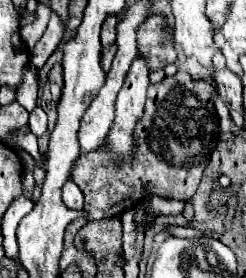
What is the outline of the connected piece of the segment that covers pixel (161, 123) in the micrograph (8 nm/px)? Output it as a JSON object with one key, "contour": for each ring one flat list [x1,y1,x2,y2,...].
{"contour":[[186,72,166,76,160,84,150,86,144,116,136,124,136,152,120,168,116,180,104,180,104,160,100,160,98,150,78,158,78,186,84,192,84,210,92,220,118,216,132,206,136,208,140,198,150,192,162,198,190,200,216,150,218,136,220,120,212,104,212,86,204,80,194,80]]}

